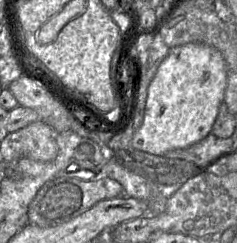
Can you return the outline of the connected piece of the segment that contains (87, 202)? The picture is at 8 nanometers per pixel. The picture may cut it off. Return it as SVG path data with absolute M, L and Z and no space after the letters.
M57 176L47 181L36 193L28 206L29 224L40 227L54 227L66 223L82 214L97 202L123 195L122 185L111 178L81 180L76 177Z

